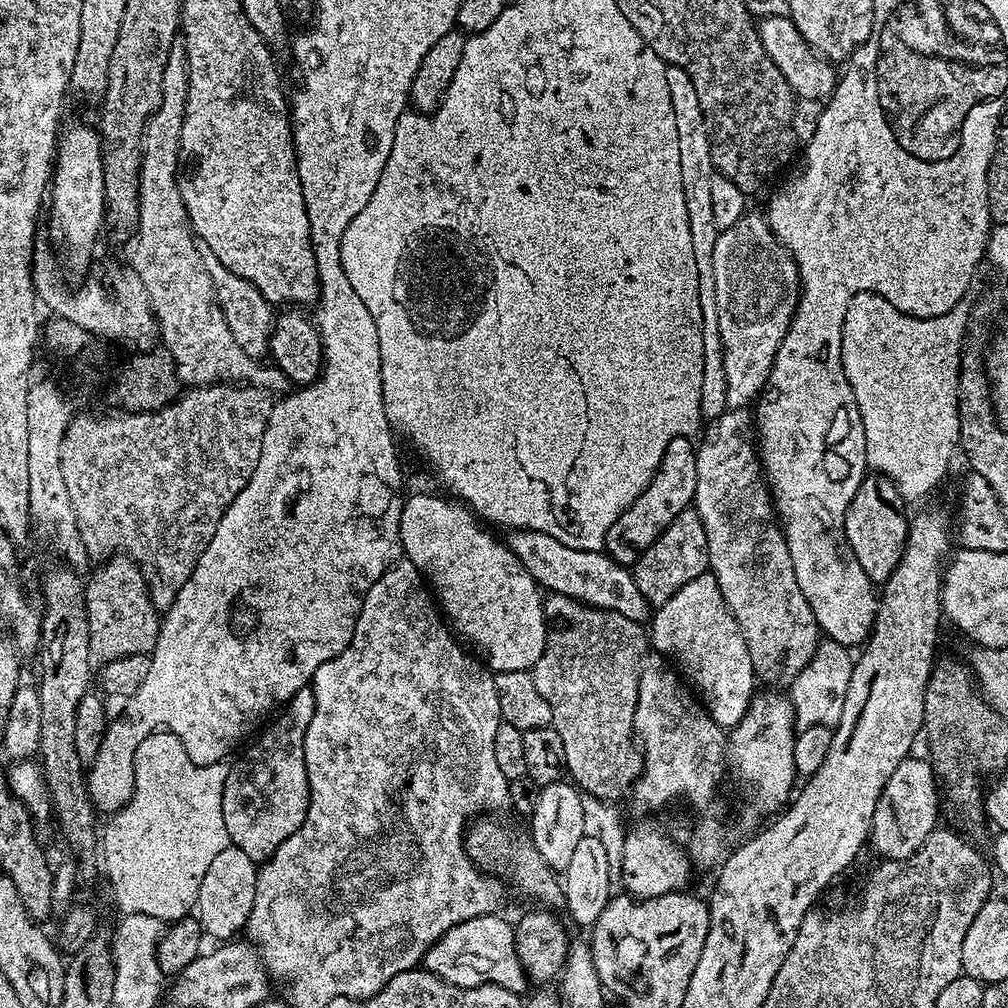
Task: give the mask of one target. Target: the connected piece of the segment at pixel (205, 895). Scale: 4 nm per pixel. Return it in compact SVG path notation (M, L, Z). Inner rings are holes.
M239 850L222 851L210 862L199 887L196 914L201 929L224 942L233 939L247 927L250 910L253 908L254 890L257 886L257 863L248 854Z

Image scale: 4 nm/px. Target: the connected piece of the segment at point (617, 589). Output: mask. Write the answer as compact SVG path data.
M525 528L509 531L507 535L508 548L522 562L522 566L541 589L580 600L592 608L617 612L637 622L649 619L650 606L646 598L642 598L642 590L638 590L631 571L623 564L615 564L603 551L574 550L570 546L562 546L562 542L550 538L550 534Z

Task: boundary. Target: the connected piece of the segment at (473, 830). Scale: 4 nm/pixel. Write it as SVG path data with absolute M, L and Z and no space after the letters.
M476 818L471 821L464 839L464 847L468 849L468 857L481 871L493 874L501 881L513 884L528 900L537 900L537 905L545 909L563 909L566 901L564 899L564 885L557 869L552 868L538 854L531 835L520 828L511 828L500 820L480 820Z

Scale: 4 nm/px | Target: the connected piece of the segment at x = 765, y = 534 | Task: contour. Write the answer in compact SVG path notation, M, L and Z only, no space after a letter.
M728 408L707 427L703 429L704 441L696 448L698 486L694 507L706 530L710 574L718 582L722 598L742 630L757 677L761 681L790 682L812 661L822 633L816 625L819 624L818 618L810 602L806 602L806 594L802 594L798 586L784 529L778 523L772 494L760 467L758 448L754 443L754 416L748 408Z

